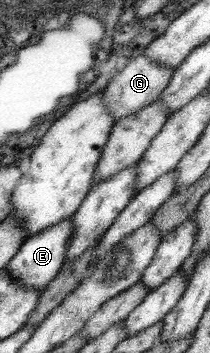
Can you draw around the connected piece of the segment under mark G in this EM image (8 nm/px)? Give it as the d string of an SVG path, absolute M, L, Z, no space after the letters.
M142 53L138 57L134 57L120 73L112 78L112 82L108 83L104 89L103 100L111 112L114 122L142 111L143 108L157 100L159 94L168 86L173 72L174 69L170 67L154 65L154 61L150 61L150 58Z

